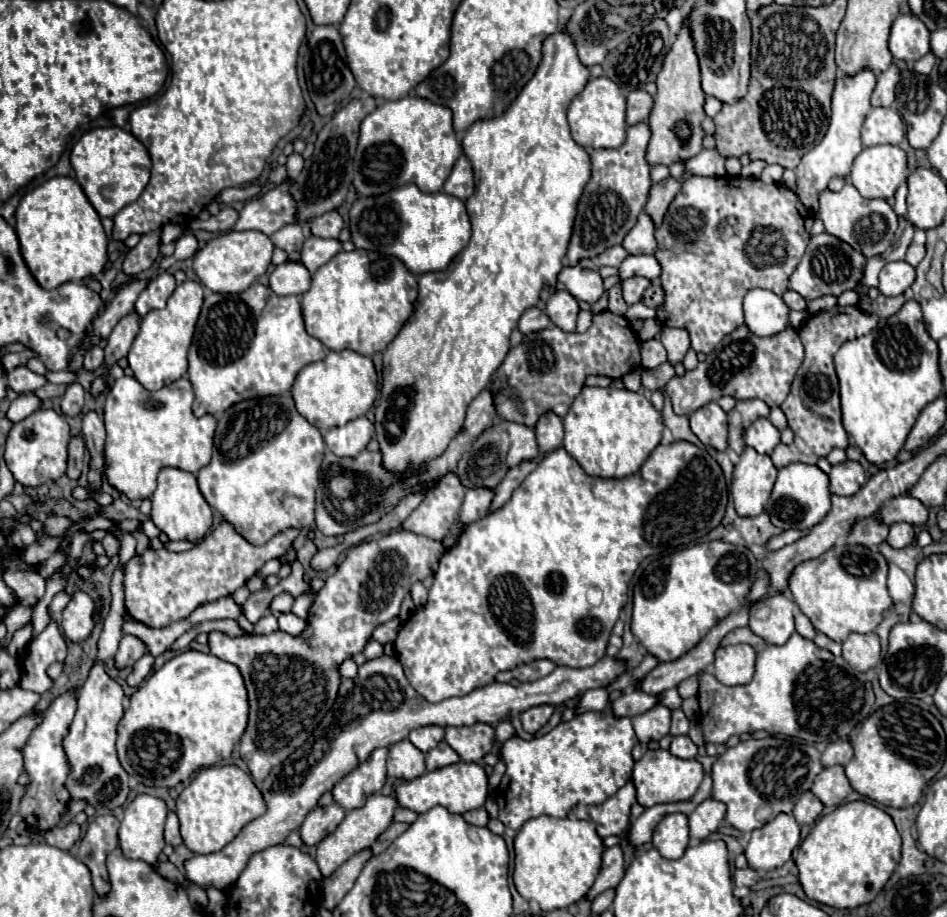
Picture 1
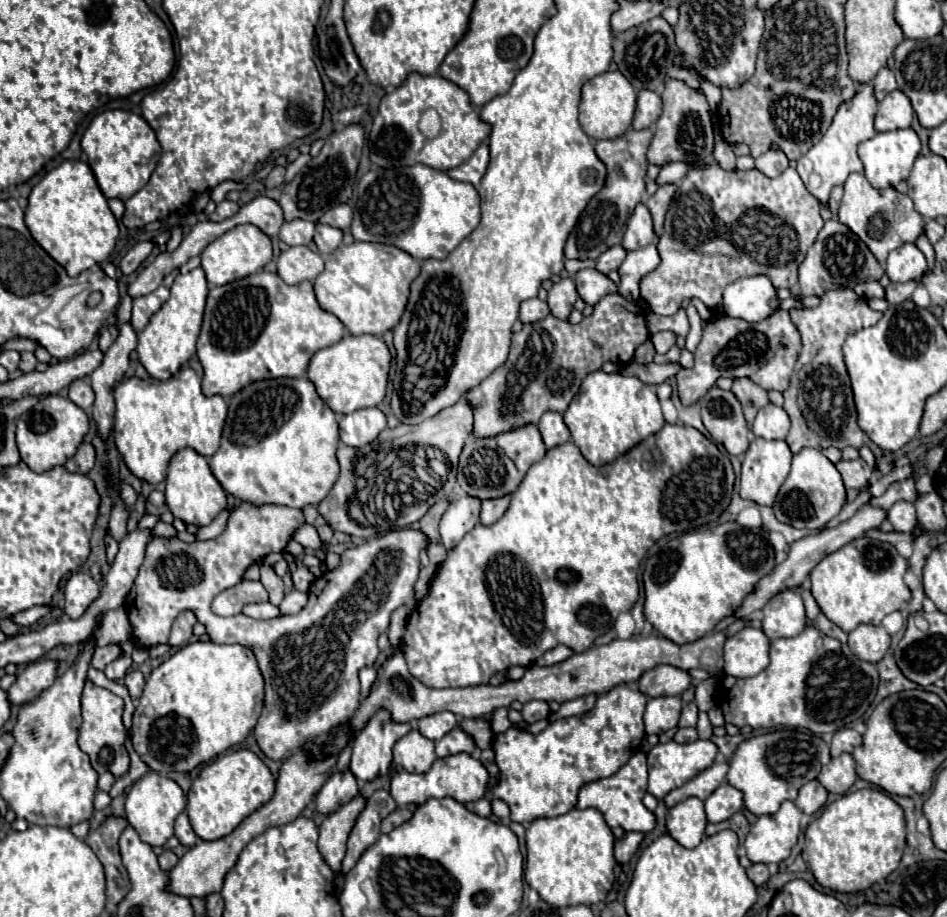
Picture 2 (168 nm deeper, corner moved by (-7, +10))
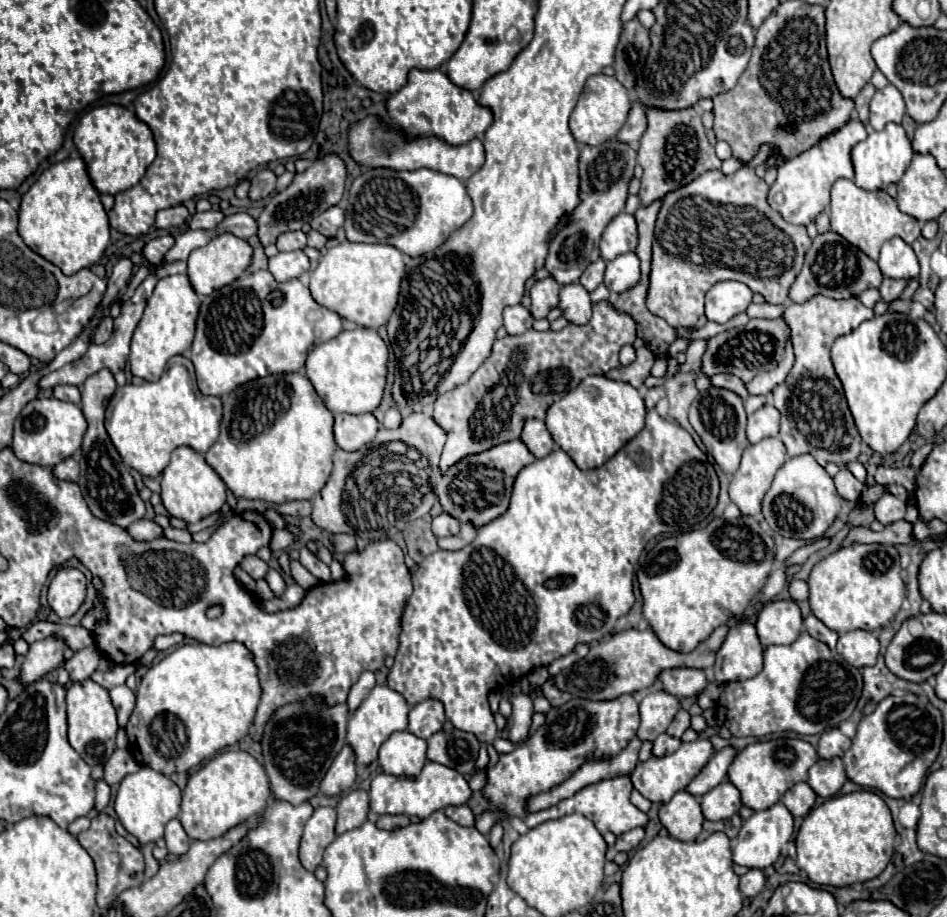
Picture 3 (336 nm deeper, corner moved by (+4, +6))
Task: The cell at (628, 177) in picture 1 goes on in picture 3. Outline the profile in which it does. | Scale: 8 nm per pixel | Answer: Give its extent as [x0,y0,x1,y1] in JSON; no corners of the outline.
[546,141,636,283]

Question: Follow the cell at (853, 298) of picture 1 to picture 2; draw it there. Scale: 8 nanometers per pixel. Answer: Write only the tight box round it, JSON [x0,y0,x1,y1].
[839,173,925,266]

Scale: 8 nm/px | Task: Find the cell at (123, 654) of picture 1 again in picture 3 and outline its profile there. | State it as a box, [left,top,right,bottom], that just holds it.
[66,645,102,681]

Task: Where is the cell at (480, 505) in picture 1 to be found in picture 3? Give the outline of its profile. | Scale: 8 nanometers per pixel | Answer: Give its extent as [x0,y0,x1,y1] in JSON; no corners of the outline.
[432,511,460,539]

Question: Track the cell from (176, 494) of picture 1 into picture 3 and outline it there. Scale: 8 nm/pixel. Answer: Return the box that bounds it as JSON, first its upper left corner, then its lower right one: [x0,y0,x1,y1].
[162,447,226,523]

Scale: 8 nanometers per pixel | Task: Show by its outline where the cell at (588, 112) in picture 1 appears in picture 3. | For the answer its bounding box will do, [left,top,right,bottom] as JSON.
[570,75,630,145]

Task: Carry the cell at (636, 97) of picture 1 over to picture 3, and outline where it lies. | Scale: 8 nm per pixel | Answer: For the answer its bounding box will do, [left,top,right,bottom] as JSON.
[618,101,648,143]

